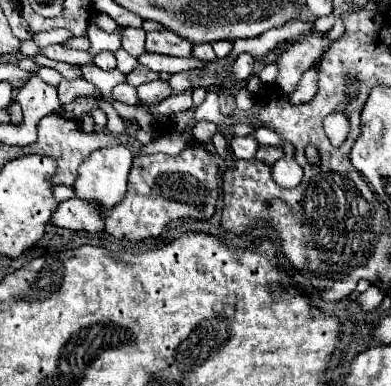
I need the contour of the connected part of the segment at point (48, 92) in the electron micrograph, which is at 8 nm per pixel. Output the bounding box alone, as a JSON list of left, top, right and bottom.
[16,76,60,125]

